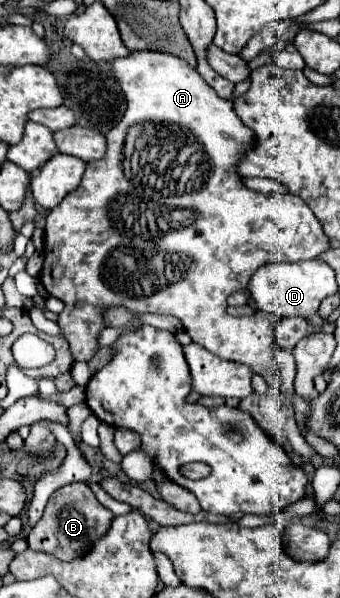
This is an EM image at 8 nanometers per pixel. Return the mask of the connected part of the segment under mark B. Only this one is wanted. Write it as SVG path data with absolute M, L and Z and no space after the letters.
M70 483L54 491L50 497L42 519L30 529L28 549L42 551L64 561L82 557L110 529L110 519L114 519L114 515L94 497L86 483Z

